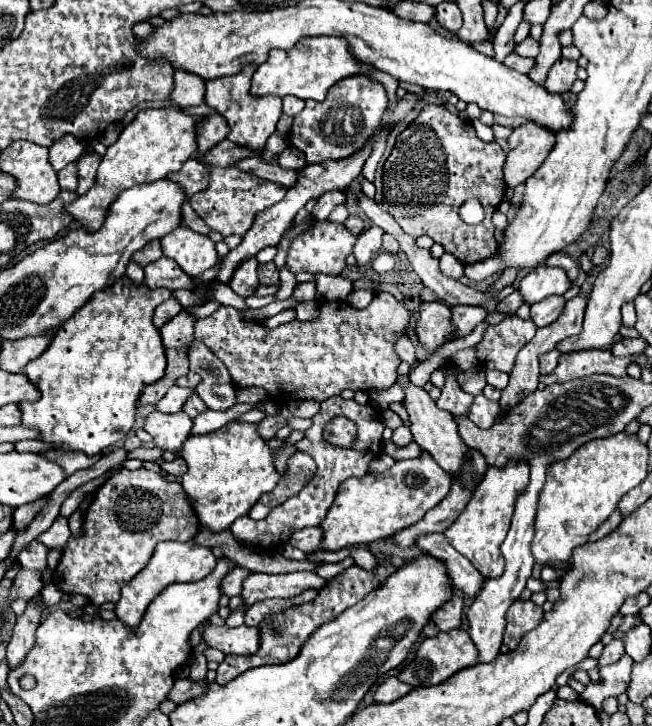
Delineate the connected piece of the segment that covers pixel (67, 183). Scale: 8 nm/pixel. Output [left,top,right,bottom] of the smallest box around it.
[58,161,78,191]

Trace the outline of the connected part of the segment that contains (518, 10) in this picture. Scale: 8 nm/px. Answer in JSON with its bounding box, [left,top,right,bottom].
[492,1,526,61]

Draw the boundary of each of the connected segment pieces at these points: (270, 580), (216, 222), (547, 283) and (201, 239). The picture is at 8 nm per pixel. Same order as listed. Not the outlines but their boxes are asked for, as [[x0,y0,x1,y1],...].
[[226,571,326,627],[190,165,286,235],[518,265,572,303],[162,225,218,277]]

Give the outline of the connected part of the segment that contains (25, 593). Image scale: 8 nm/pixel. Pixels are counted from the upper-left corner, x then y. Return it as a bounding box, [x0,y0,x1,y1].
[8,567,44,603]

